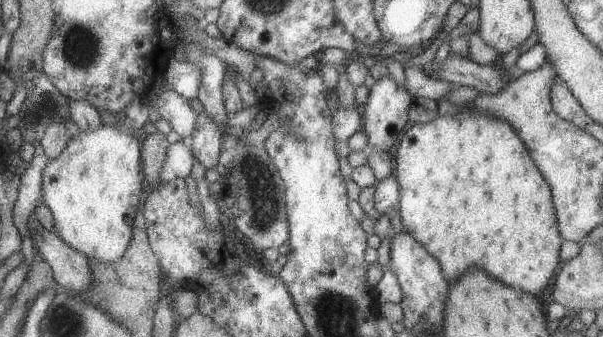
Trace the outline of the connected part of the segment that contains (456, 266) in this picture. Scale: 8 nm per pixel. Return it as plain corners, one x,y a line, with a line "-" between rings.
465,108
458,115
439,116
436,120
431,120
427,123
410,125
403,132
393,155
395,156
394,164
397,166
394,174
399,182
400,198
398,212
403,228
413,235
440,263
442,272
449,282
458,280
470,268
478,268
478,270
486,270
492,278
496,278
496,280
500,280
504,284
510,284
512,288
518,288
518,290
524,290
528,294
534,294
534,296
538,296
550,284
550,280
554,276
554,270
556,270
556,266
561,261
559,254
563,241
553,205
553,194
550,185
546,182
536,164
534,164
526,145
508,122
486,116
485,113
479,113
475,109

